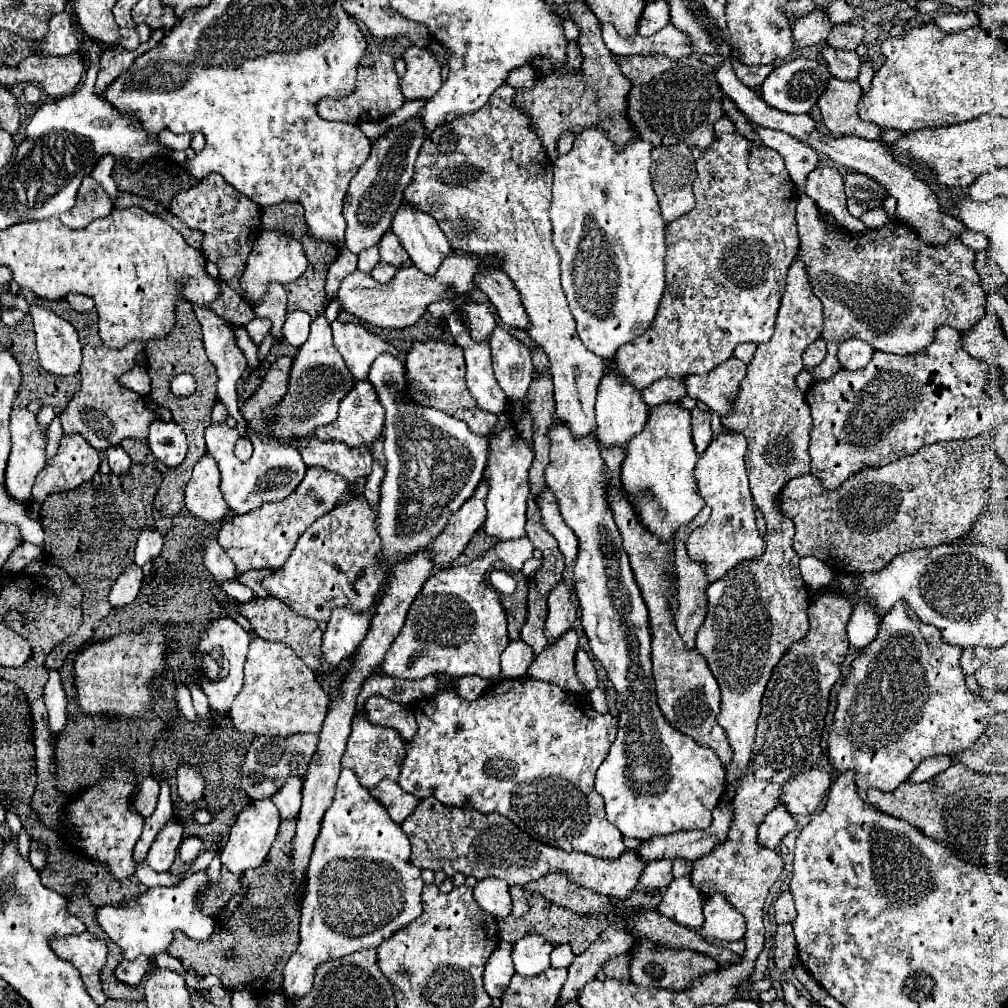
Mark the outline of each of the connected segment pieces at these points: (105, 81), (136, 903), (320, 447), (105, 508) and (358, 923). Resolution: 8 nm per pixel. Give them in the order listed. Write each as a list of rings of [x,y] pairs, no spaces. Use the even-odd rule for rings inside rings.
[[[154,30],[152,36],[150,36],[150,40],[144,42],[144,44],[140,44],[140,48],[136,48],[136,50],[126,50],[124,46],[106,48],[102,52],[102,56],[100,56],[96,94],[102,94],[112,84],[114,78],[118,78],[124,70],[128,70],[128,66],[134,62],[134,58],[138,58],[146,50],[154,48],[162,38],[164,38],[164,30]]]
[[[204,870],[184,878],[176,886],[154,886],[140,894],[136,900],[124,902],[120,906],[106,904],[96,910],[96,922],[110,936],[114,944],[118,944],[124,952],[124,958],[134,960],[140,954],[164,954],[172,942],[174,930],[184,932],[192,940],[210,940],[214,932],[214,918],[202,914],[200,896],[210,886],[208,874]]]
[[[314,436],[302,448],[302,460],[306,466],[322,466],[330,472],[340,474],[350,484],[350,488],[358,478],[372,472],[372,456],[366,446],[350,448],[342,442],[322,442]]]
[[[132,464],[126,474],[96,474],[88,484],[64,496],[48,496],[42,504],[42,528],[46,562],[66,570],[66,574],[82,588],[82,624],[68,640],[60,642],[44,660],[46,670],[60,670],[66,656],[78,652],[92,636],[96,626],[112,610],[108,594],[116,578],[134,560],[134,546],[140,532],[154,528],[152,502],[160,486],[160,472],[148,464]],[[76,516],[76,520],[72,520]],[[76,552],[82,558],[76,558]]]
[[[342,768],[332,806],[326,810],[320,834],[316,838],[308,864],[308,892],[302,904],[300,946],[284,968],[286,996],[304,996],[312,988],[316,964],[336,960],[346,954],[378,948],[396,930],[408,926],[422,912],[422,876],[410,860],[410,840],[402,834],[400,824],[392,822],[386,808],[370,796],[352,770]]]

